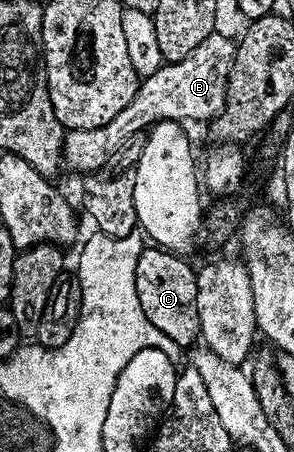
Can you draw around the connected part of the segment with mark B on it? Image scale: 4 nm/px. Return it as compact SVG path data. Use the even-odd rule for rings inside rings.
M212 34L205 38L199 49L195 49L195 53L183 57L183 61L165 63L155 73L144 76L127 109L115 113L115 117L111 117L107 125L99 125L99 129L66 130L64 166L73 171L97 173L100 172L97 171L100 167L105 167L108 163L110 165L111 161L116 160L123 141L131 133L144 131L164 119L180 124L184 124L185 119L211 121L225 104L225 90L229 84L234 50L234 40Z

